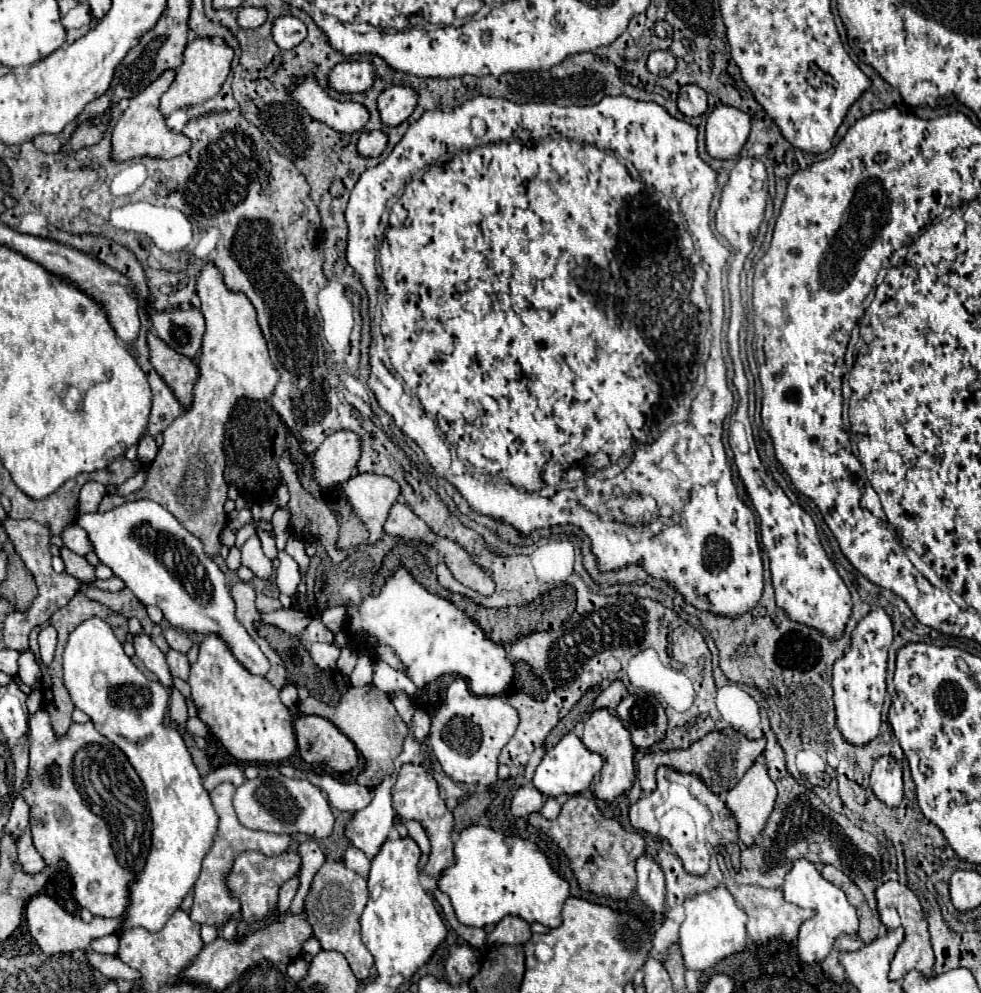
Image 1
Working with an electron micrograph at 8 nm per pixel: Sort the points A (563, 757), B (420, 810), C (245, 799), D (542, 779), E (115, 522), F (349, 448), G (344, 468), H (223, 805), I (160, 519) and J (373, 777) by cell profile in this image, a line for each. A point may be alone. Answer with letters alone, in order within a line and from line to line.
A D
B
C
E I
F G
H
J

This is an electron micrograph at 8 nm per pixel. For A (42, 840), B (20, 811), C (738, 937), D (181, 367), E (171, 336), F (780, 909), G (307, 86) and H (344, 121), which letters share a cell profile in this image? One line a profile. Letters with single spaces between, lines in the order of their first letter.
A
B
C
D
E
F
G H

